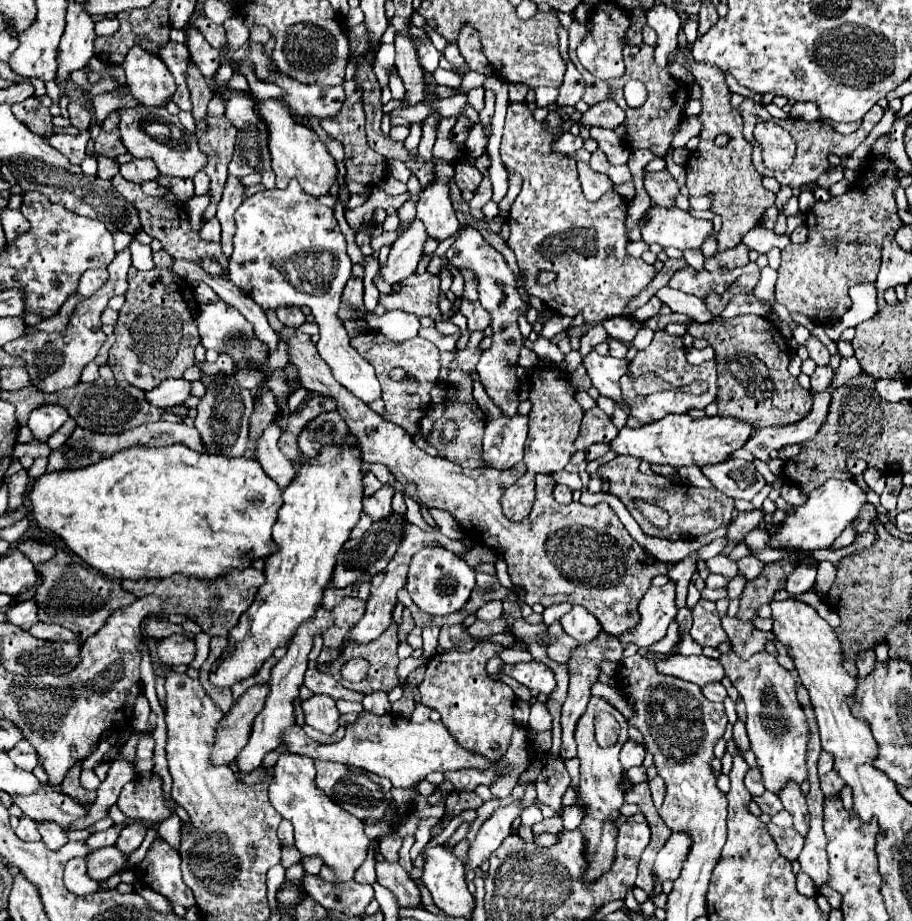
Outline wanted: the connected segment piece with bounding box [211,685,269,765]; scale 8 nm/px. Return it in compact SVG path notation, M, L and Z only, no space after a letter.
M253 685L249 687L239 701L225 713L217 725L215 743L211 751L211 763L231 763L235 755L247 745L251 725L255 715L263 709L269 685Z

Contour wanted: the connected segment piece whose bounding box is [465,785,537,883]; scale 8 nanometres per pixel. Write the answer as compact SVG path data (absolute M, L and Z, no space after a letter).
M527 785L525 795L507 805L507 807L499 807L479 829L475 841L471 841L469 845L469 853L467 853L467 861L465 861L465 881L471 883L475 879L475 871L491 857L491 853L501 845L501 841L511 833L511 823L521 817L523 809L531 807L537 801L537 793L535 793L535 785Z

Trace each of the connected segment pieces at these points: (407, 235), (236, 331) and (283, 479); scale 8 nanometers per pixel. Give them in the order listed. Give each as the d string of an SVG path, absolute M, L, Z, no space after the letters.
M413 221L413 225L405 233L401 233L395 239L395 243L391 245L389 257L379 269L379 277L385 283L393 285L397 281L407 279L409 275L413 275L413 271L421 259L425 241L427 241L427 233L423 231L423 223Z
M217 301L211 305L205 305L197 313L197 327L201 335L201 343L205 349L213 349L217 353L227 353L233 357L235 363L239 361L251 361L251 365L259 365L257 371L265 371L265 363L269 357L269 349L265 343L261 343L253 331L253 325L231 305L225 301Z
M272 423L261 433L261 437L255 443L255 461L263 467L263 471L281 487L285 489L291 479L297 475L293 469L293 463L281 453L278 447L278 440L281 437L279 426Z

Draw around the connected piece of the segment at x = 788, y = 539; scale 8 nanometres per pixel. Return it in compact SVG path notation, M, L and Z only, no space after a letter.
M827 479L821 487L813 489L807 497L805 505L793 507L793 513L785 511L785 519L779 525L775 535L769 535L769 547L785 549L785 547L799 547L805 551L813 549L829 549L833 541L841 535L841 531L853 521L859 513L861 505L865 503L865 493L857 487L855 481L839 481Z

